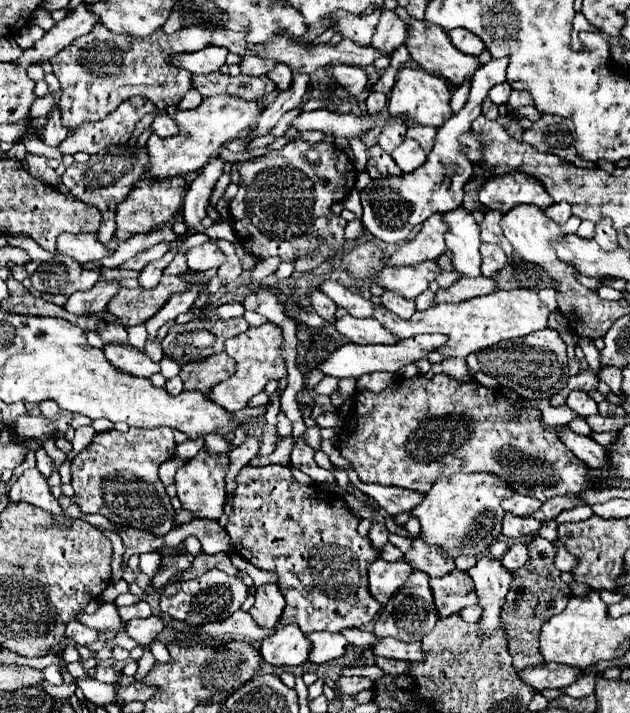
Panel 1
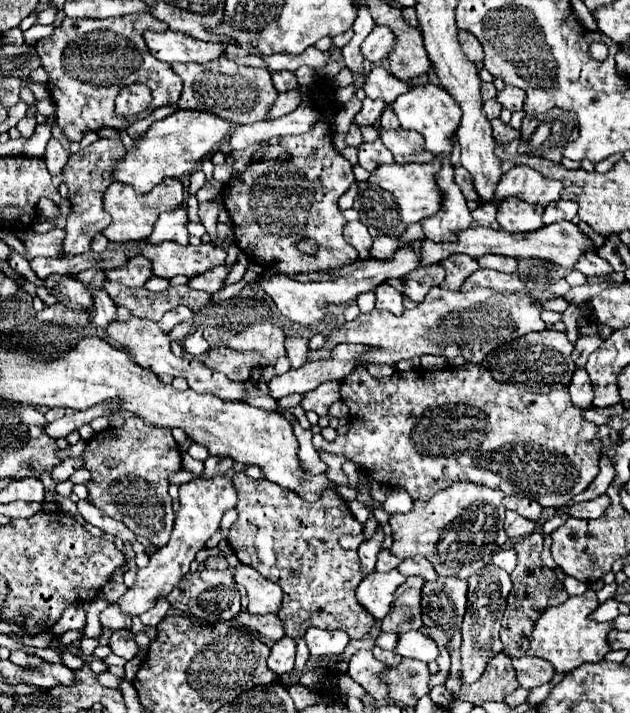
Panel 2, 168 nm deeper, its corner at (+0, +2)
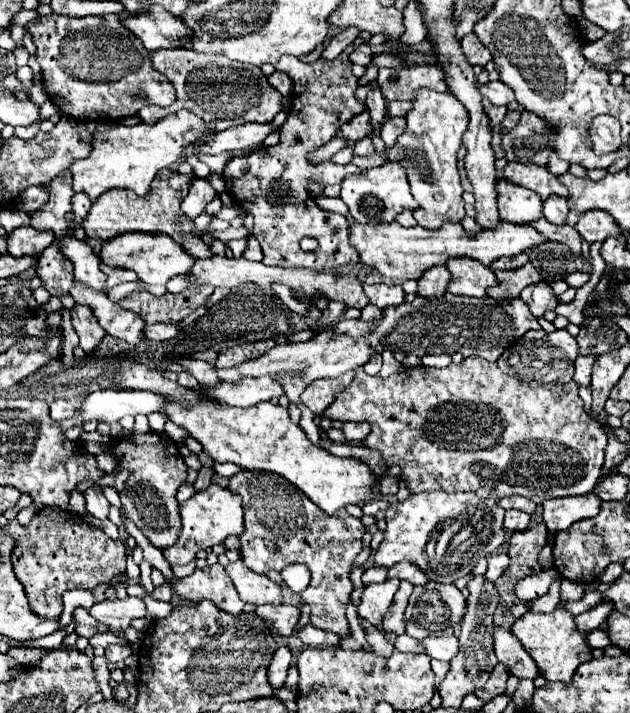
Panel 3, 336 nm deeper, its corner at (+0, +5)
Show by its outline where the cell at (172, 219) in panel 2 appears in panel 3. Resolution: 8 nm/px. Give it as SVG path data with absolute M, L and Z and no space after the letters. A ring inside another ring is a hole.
M197 178L193 182L187 198L181 204L181 216L187 220L195 220L205 210L205 206L215 198L215 194L217 192L213 190L213 186L207 180Z

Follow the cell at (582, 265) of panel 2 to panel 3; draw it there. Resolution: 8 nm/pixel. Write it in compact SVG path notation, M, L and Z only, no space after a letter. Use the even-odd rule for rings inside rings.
M539 218L537 222L531 224L533 228L537 228L541 234L545 234L549 240L555 240L555 242L561 242L565 244L575 256L581 256L581 236L575 228L567 226L567 224L561 224L561 226L555 226L551 222L545 222L545 218Z

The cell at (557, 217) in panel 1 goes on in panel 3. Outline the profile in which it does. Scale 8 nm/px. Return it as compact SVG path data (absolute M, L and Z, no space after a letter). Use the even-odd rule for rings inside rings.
M549 196L543 202L543 216L551 224L563 224L565 218L567 218L567 214L569 214L569 208L567 208L565 198L561 198L561 196Z

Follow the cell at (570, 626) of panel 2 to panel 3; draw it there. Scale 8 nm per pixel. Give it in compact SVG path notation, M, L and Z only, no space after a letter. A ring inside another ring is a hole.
M567 578L561 580L561 604L545 614L545 612L527 612L525 616L521 616L515 624L511 634L523 644L523 648L531 654L531 658L537 662L541 676L545 676L549 682L571 682L573 672L577 670L579 664L587 662L593 652L587 644L587 634L581 634L575 626L575 616L571 612L567 612L565 602L569 600L581 600L581 596L585 594L585 588L577 582L569 582Z

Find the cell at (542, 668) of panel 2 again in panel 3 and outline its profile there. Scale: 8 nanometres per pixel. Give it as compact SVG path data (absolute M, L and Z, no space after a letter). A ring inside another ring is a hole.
M495 626L493 648L495 648L499 662L503 662L511 670L513 676L529 678L529 680L535 680L539 676L537 664L533 662L533 658L529 658L527 650L521 646L521 642L517 642L517 638L511 632Z

